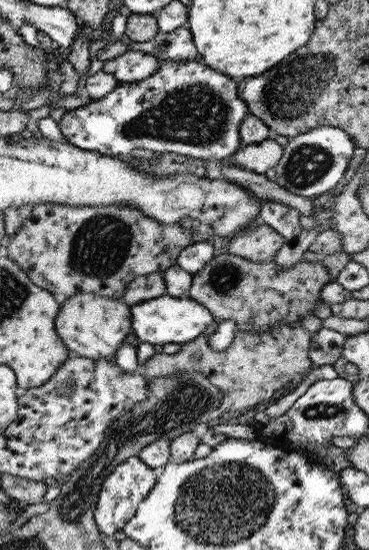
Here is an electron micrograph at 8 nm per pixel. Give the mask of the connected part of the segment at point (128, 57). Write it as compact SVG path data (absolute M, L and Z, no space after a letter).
M127 50L121 57L105 60L101 70L111 74L119 83L129 83L141 81L151 75L160 63L161 60L152 55Z

